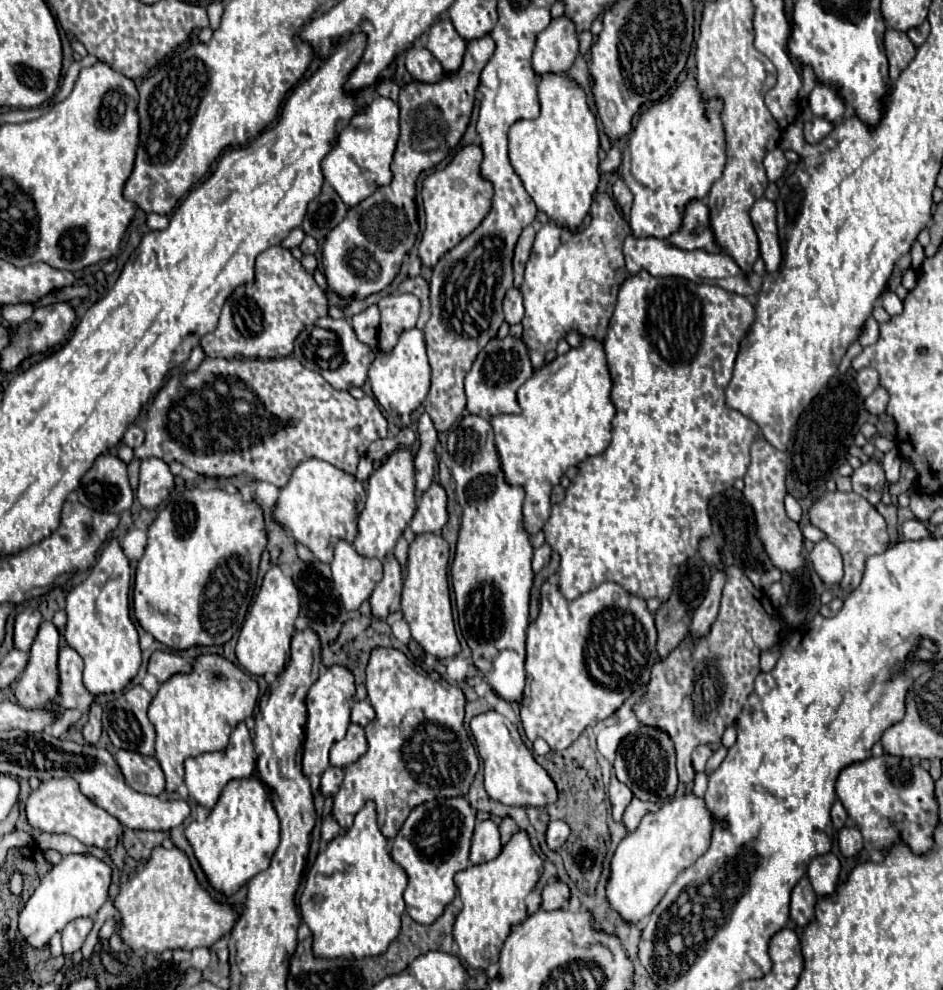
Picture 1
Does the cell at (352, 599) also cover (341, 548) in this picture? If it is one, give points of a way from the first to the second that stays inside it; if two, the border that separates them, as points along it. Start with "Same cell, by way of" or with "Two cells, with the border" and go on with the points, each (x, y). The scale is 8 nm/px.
Same cell, by way of (360, 586)

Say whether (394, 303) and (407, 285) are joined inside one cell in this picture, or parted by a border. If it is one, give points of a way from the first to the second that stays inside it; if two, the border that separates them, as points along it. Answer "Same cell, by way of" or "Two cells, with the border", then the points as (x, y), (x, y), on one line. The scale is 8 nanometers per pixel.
Two cells, with the border (397, 292), (414, 294), (421, 301), (421, 309), (416, 323), (416, 327)

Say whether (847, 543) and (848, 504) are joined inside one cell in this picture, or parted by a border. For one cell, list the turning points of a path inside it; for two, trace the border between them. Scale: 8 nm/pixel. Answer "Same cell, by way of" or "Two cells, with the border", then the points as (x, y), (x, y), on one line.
Same cell, by way of (843, 524)

